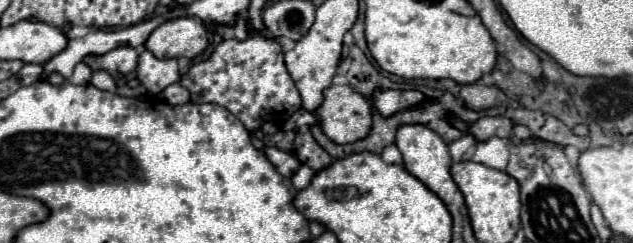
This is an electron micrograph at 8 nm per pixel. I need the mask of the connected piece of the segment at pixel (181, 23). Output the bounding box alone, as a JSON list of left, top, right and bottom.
[145,18,209,60]

